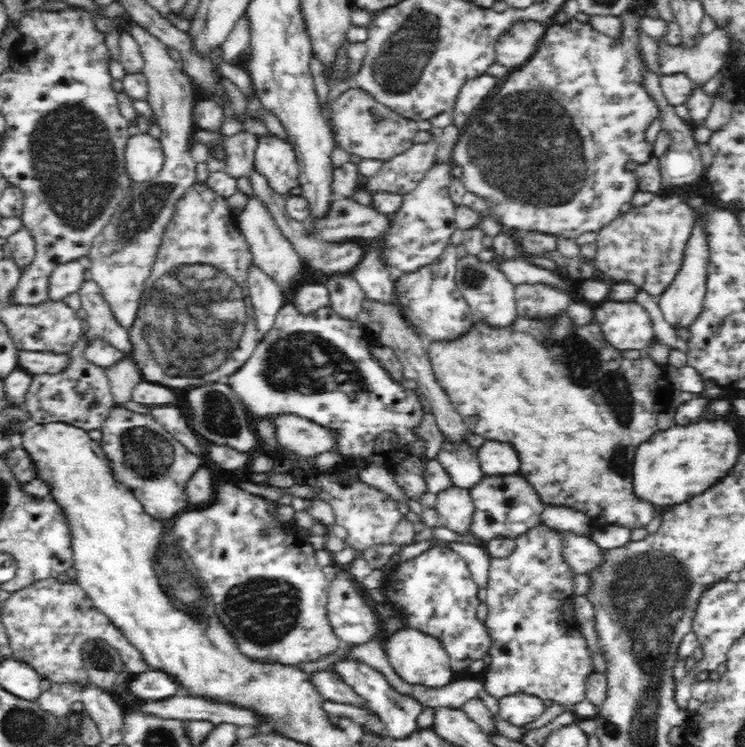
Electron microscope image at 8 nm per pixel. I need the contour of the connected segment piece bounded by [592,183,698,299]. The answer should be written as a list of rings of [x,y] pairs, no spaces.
[[[692,183],[684,190],[677,188],[656,193],[647,204],[633,206],[628,212],[620,213],[596,232],[593,272],[609,280],[630,279],[657,299],[679,267],[695,219],[689,199],[696,194],[698,184]]]

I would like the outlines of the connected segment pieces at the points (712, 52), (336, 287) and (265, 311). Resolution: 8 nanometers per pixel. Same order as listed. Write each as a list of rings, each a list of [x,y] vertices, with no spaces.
[[[718,29],[707,35],[702,34],[698,46],[692,50],[682,48],[679,44],[666,48],[660,40],[656,42],[659,46],[662,74],[684,71],[694,79],[697,88],[720,72],[729,48],[725,34]]]
[[[353,270],[328,275],[322,283],[328,291],[329,302],[343,317],[356,317],[368,299]]]
[[[250,263],[246,270],[249,298],[256,311],[256,326],[264,336],[272,330],[277,314],[287,301],[282,298],[274,281],[256,263]]]

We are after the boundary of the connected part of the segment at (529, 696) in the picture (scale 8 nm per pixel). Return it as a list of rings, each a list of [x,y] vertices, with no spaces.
[[[512,691],[500,697],[500,713],[510,723],[522,726],[544,712],[544,699],[528,691]]]

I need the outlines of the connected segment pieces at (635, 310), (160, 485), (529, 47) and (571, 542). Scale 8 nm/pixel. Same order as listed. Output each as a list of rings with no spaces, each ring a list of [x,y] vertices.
[[[606,298],[592,305],[594,322],[599,324],[605,340],[620,350],[648,348],[654,331],[648,310],[635,299]]]
[[[114,406],[101,425],[102,445],[110,459],[112,472],[123,482],[140,502],[146,514],[156,520],[176,516],[176,510],[184,510],[189,504],[187,485],[196,469],[202,465],[202,457],[191,453],[155,417],[128,408]]]
[[[519,23],[500,36],[495,44],[495,62],[514,69],[528,60],[540,42],[546,24]]]
[[[568,531],[564,556],[575,568],[576,574],[589,574],[604,567],[607,563],[608,549],[602,548],[591,536],[576,536]]]

